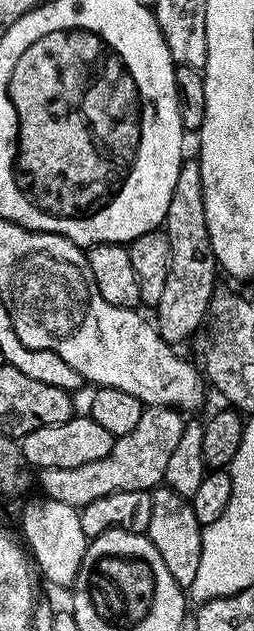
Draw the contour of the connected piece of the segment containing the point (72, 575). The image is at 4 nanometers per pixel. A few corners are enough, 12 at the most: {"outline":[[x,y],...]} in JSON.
{"outline":[[45,495],[20,513],[41,578],[71,588],[89,545],[79,508]]}

